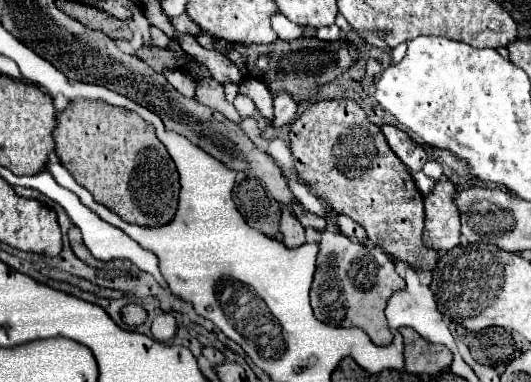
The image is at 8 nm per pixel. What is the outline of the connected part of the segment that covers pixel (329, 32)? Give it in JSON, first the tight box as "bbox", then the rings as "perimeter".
{"bbox":[316,25,344,41],"perimeter":[[[330,25],[330,27],[320,27],[318,31],[316,31],[316,37],[318,39],[324,39],[324,41],[336,41],[338,37],[342,37],[344,33],[336,27],[336,25]]]}

